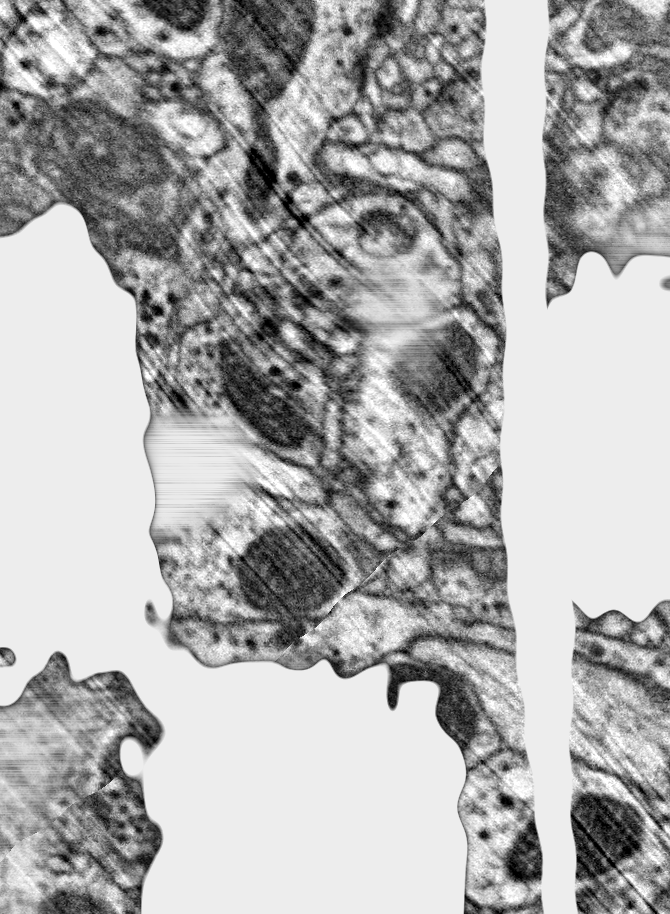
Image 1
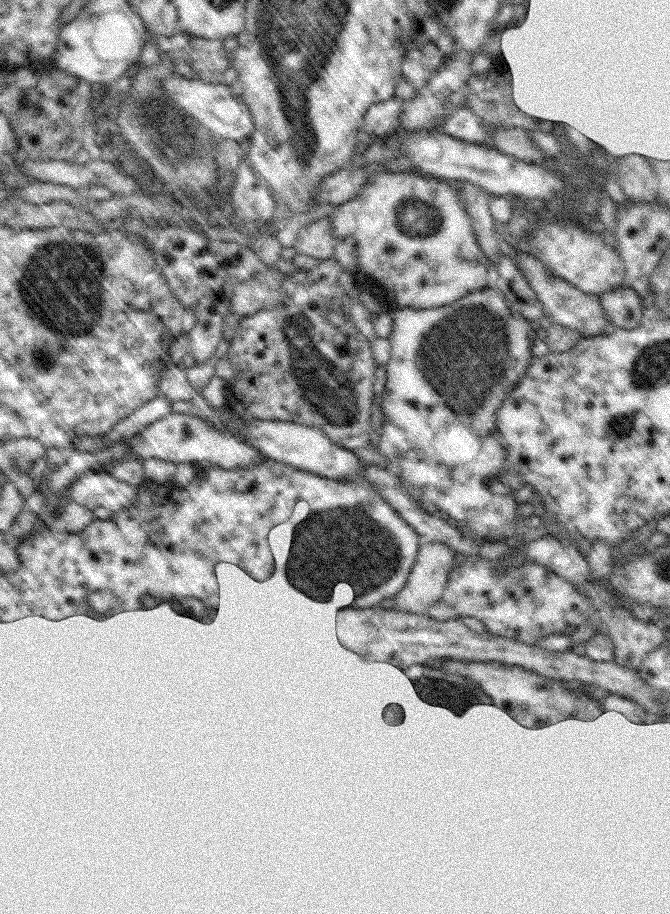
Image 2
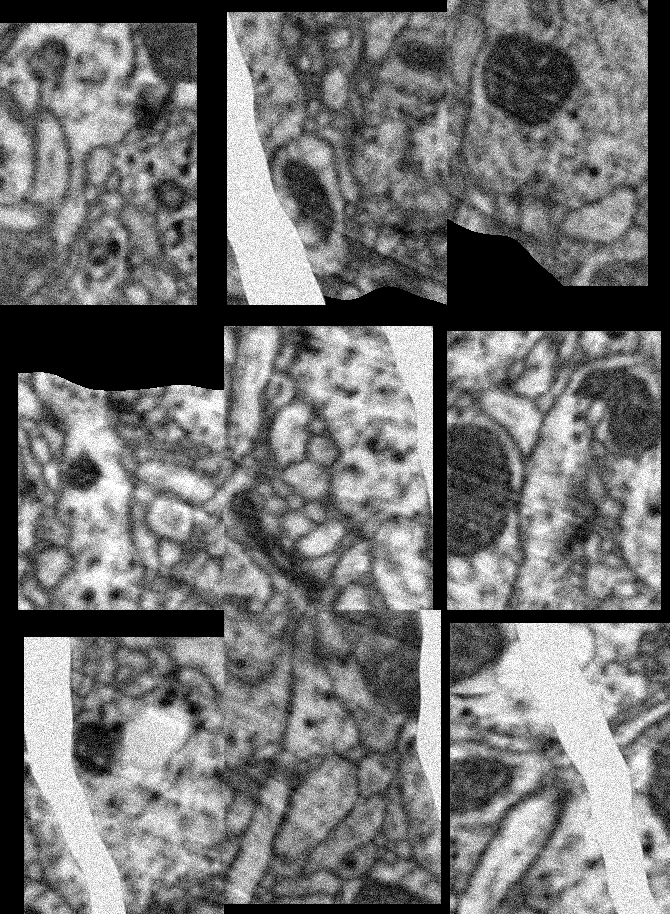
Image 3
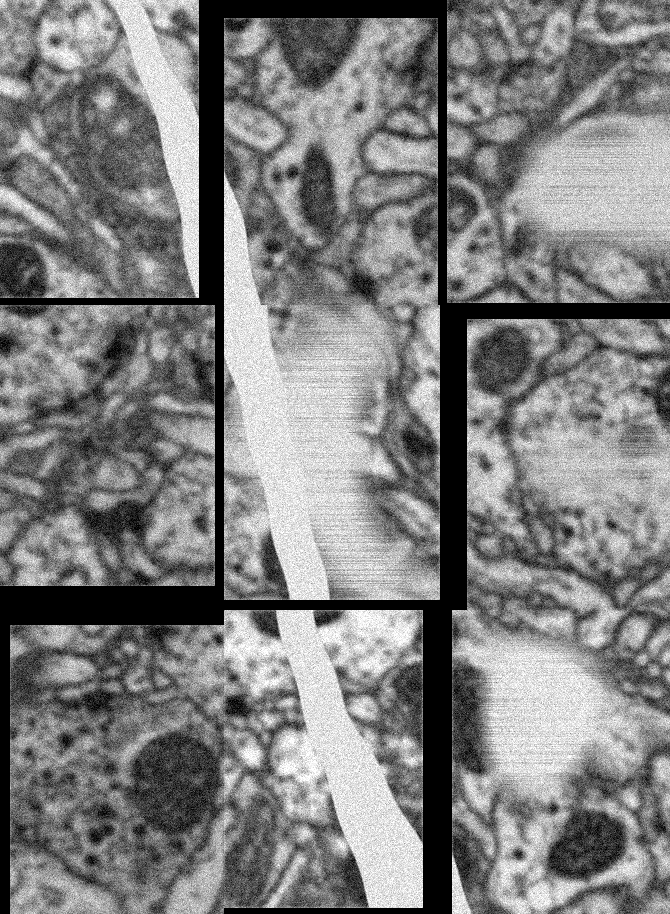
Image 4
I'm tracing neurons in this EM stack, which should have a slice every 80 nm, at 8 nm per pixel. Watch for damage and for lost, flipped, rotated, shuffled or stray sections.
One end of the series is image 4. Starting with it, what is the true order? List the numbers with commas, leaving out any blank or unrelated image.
4, 1, 2, 3

